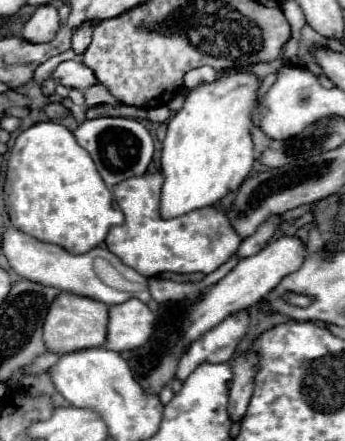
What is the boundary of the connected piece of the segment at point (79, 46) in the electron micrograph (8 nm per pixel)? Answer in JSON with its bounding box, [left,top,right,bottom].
[73,22,95,56]

